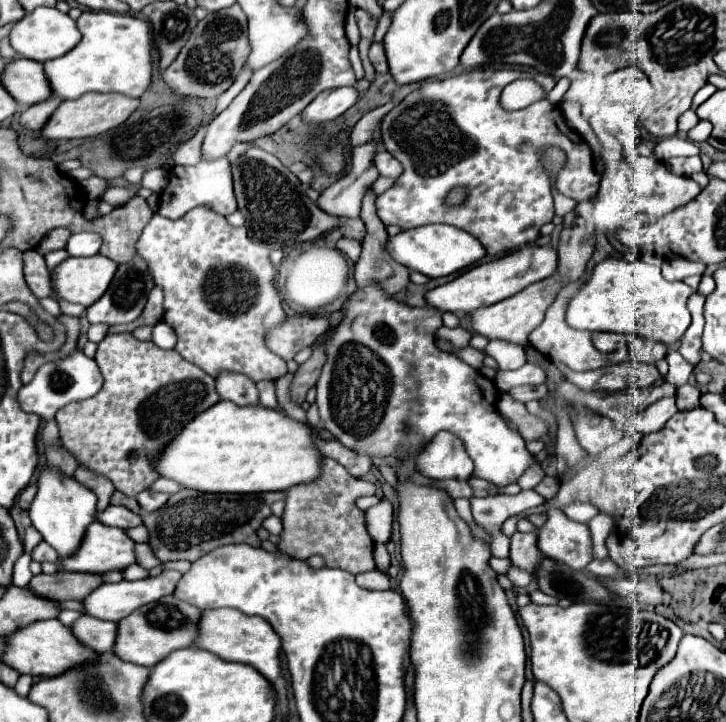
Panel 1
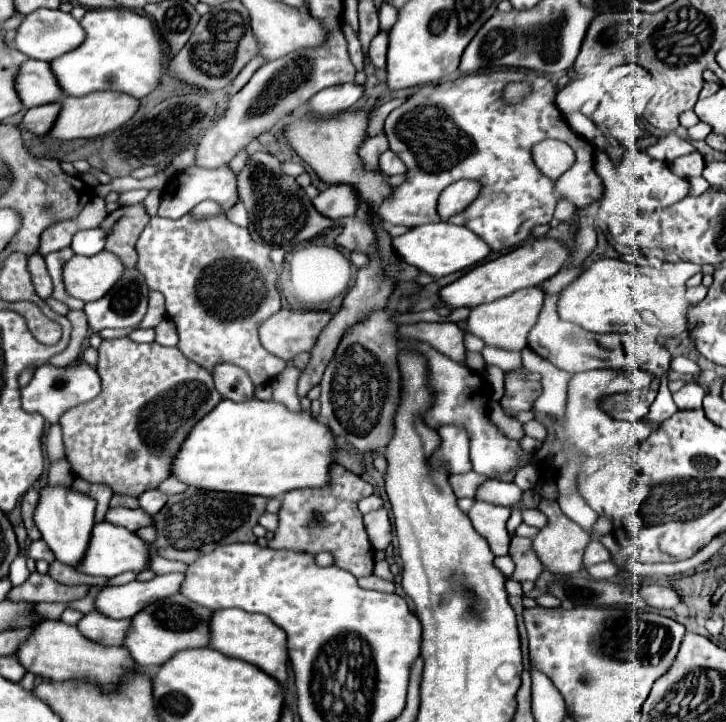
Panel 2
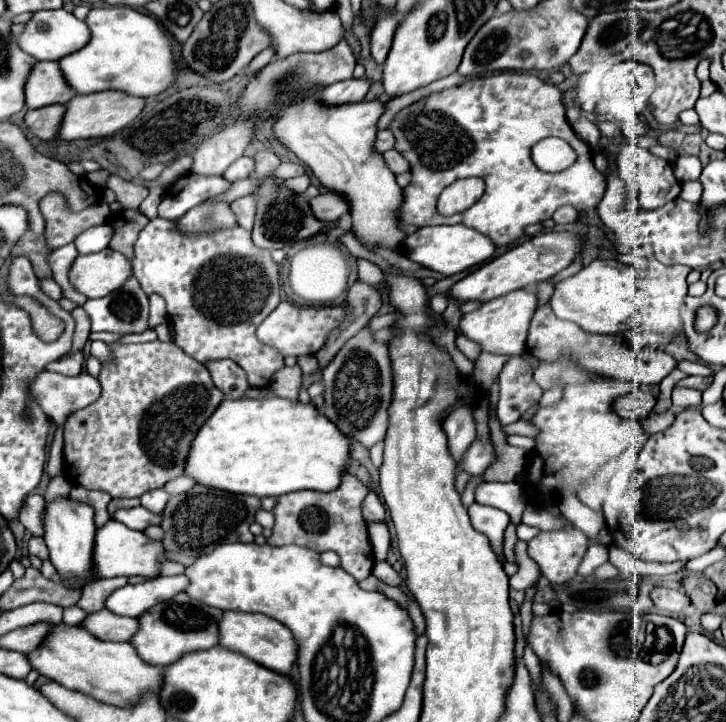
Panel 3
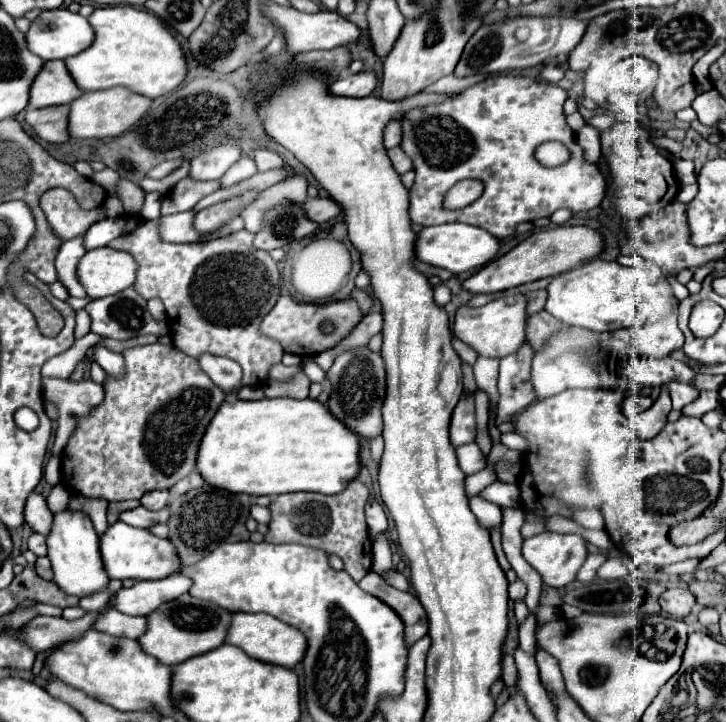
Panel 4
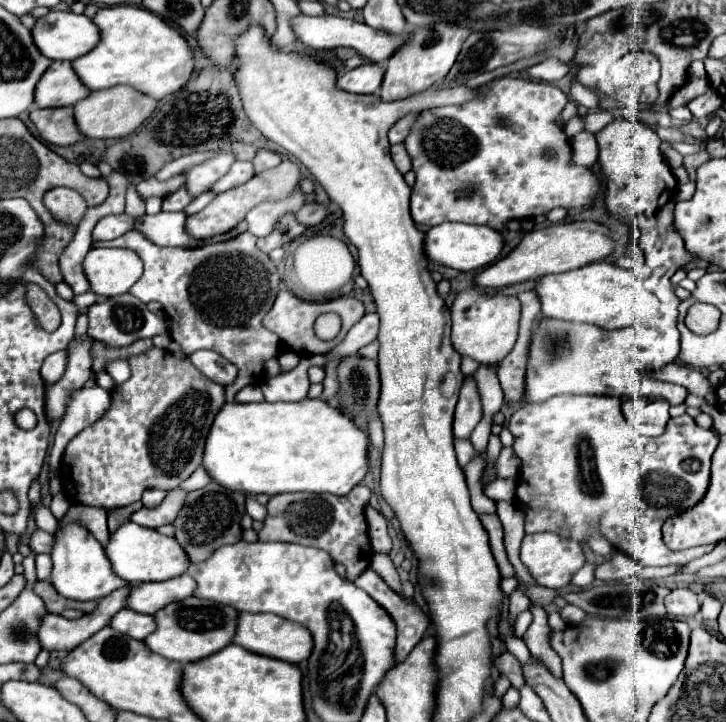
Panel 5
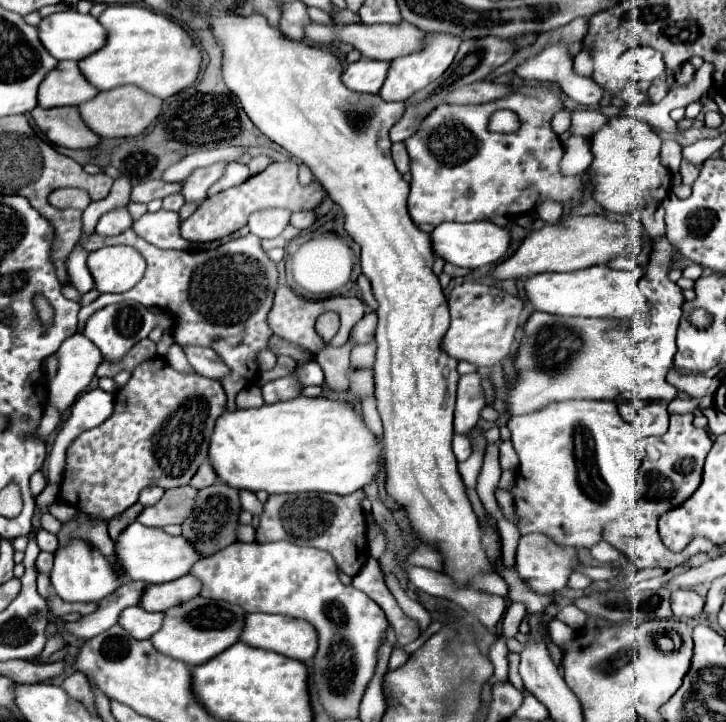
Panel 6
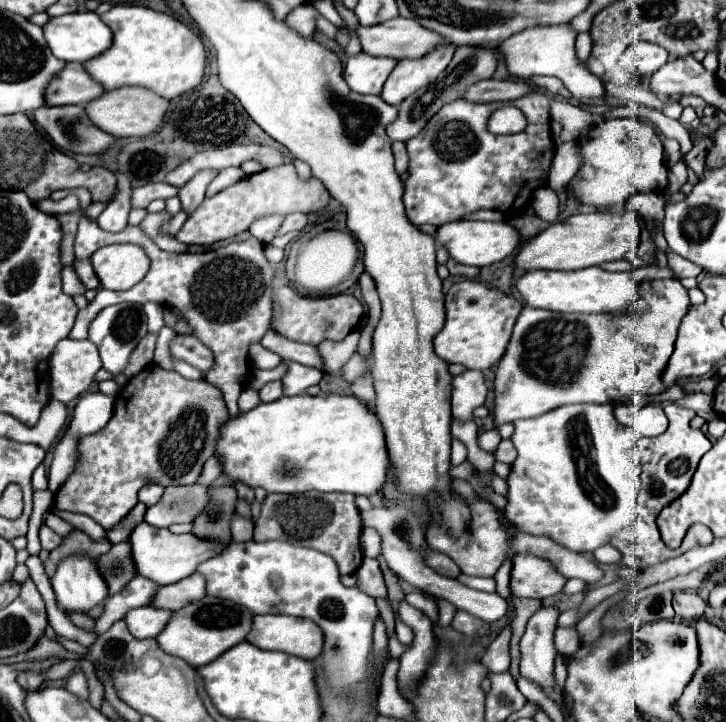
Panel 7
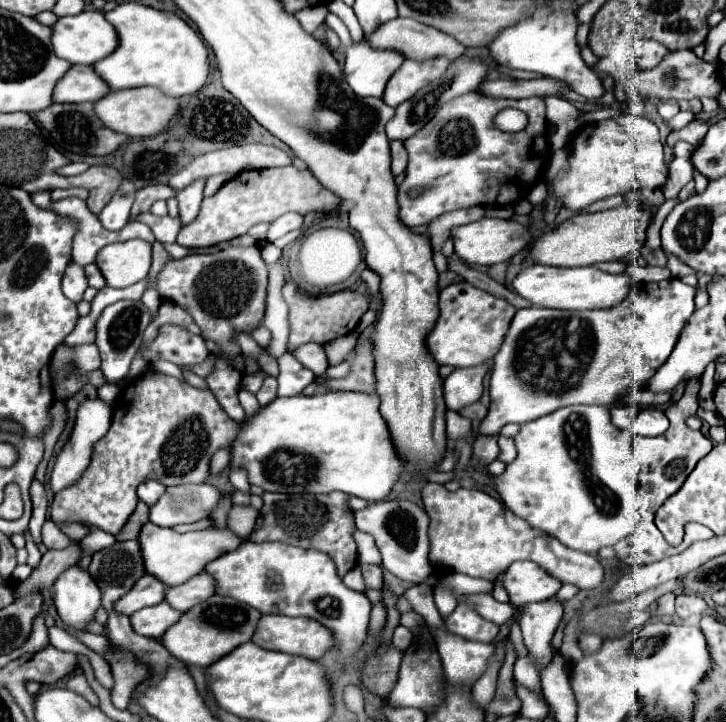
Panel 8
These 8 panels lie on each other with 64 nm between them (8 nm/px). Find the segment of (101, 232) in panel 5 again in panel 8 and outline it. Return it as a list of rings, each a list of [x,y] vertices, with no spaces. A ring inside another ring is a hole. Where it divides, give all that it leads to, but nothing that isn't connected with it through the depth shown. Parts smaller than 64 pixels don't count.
[[[128,178],[122,180],[122,184],[116,190],[116,194],[112,196],[112,200],[98,214],[98,218],[100,218],[100,222],[102,222],[104,228],[108,228],[108,230],[120,230],[120,228],[126,226],[128,216],[130,216],[130,208],[132,208],[132,202],[134,202],[134,194],[136,194],[134,184]]]

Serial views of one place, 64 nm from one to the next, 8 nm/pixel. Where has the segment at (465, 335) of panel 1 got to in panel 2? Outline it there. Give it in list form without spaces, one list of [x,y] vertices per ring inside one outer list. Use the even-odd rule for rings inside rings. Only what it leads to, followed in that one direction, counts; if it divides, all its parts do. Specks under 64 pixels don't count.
[[[428,322],[402,324],[398,328],[398,335],[428,342],[432,348],[436,348],[444,356],[452,358],[454,362],[466,364],[464,362],[466,350],[464,350],[464,344],[462,344],[464,334],[454,322],[444,322],[444,324],[428,324]]]

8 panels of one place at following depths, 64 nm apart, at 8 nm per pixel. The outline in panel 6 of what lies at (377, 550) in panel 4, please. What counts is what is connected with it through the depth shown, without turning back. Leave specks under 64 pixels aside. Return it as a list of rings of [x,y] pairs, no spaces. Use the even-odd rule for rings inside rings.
[[[386,576],[386,584],[388,584],[390,592],[394,594],[394,598],[396,598],[398,606],[404,610],[404,614],[406,614],[406,616],[410,616],[410,618],[420,626],[420,632],[424,632],[424,630],[430,626],[430,622],[432,622],[432,618],[430,618],[428,610],[426,610],[422,604],[418,604],[418,602],[414,602],[414,600],[410,600],[410,598],[406,596],[406,592],[398,586],[398,582],[396,582],[396,578],[394,578],[394,576]]]

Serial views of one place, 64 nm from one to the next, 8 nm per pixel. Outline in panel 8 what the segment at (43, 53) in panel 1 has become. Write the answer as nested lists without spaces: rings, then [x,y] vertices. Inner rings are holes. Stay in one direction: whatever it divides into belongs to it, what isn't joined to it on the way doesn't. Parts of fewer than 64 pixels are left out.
[[[84,10],[76,16],[64,16],[52,26],[52,44],[56,56],[68,60],[70,64],[86,64],[92,66],[98,60],[110,56],[118,46],[118,34],[114,26],[104,18],[102,10]]]

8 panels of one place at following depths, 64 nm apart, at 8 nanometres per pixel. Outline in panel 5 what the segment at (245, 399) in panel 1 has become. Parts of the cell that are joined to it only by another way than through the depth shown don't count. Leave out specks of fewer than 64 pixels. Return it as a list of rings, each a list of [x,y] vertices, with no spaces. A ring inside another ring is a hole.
[[[200,350],[200,352],[192,352],[192,356],[188,356],[190,362],[210,380],[214,380],[216,384],[228,386],[230,382],[234,382],[238,370],[234,364],[230,364],[228,360],[224,360],[220,354],[212,352],[212,350]]]

